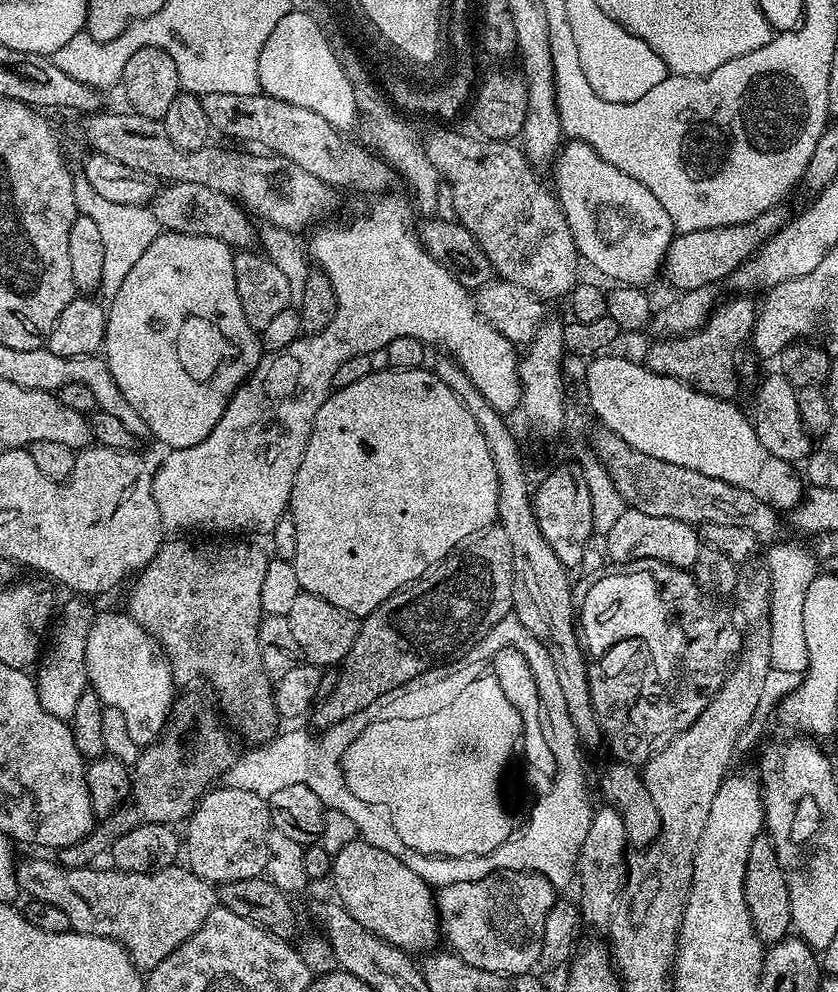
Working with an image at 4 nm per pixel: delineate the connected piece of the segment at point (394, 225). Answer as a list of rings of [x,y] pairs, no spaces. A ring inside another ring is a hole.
[[[383,196],[376,198],[381,198],[381,200],[373,202],[372,214],[366,220],[352,220],[349,224],[336,224],[333,228],[322,229],[321,232],[313,231],[311,233],[311,235],[313,234],[312,241],[306,244],[306,252],[310,257],[311,263],[318,266],[319,271],[328,273],[330,282],[334,286],[336,313],[330,322],[330,326],[326,326],[326,330],[321,332],[301,335],[299,340],[290,342],[290,346],[286,346],[277,352],[264,352],[256,369],[248,375],[247,380],[241,384],[240,389],[230,398],[222,418],[218,418],[218,426],[214,426],[214,430],[210,430],[210,434],[206,434],[206,438],[202,438],[202,442],[198,442],[189,448],[178,448],[169,451],[167,453],[169,456],[160,465],[155,465],[152,474],[152,493],[154,494],[154,502],[158,502],[158,514],[164,519],[165,533],[190,534],[186,532],[194,531],[201,524],[204,528],[221,528],[224,532],[236,532],[232,534],[248,534],[244,532],[270,534],[274,530],[278,518],[282,518],[289,511],[292,503],[292,491],[294,490],[294,478],[298,478],[298,466],[302,466],[302,458],[306,454],[306,446],[310,442],[312,423],[322,406],[322,402],[326,402],[326,398],[332,395],[334,391],[332,383],[334,382],[334,374],[338,371],[338,366],[342,366],[342,362],[346,362],[350,358],[372,356],[379,353],[390,342],[394,342],[394,338],[418,338],[426,346],[437,344],[438,347],[448,350],[447,355],[455,359],[466,374],[466,378],[470,378],[470,382],[474,382],[476,389],[483,394],[486,402],[490,402],[490,406],[494,406],[496,412],[509,414],[508,412],[514,411],[515,408],[517,411],[521,407],[520,362],[517,345],[505,340],[503,334],[498,330],[494,330],[494,326],[490,326],[490,322],[486,322],[480,317],[480,312],[476,308],[476,302],[471,291],[455,290],[456,292],[451,292],[450,289],[444,288],[444,280],[452,286],[456,284],[456,279],[454,274],[450,274],[450,270],[446,270],[446,266],[439,264],[421,244],[414,220],[412,224],[412,216],[414,217],[413,205],[409,201],[407,204],[400,196]]]

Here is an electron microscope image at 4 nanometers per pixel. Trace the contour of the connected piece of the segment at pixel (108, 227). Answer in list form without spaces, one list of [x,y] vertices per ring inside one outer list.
[[[77,179],[74,183],[74,198],[76,211],[79,215],[90,218],[94,226],[98,226],[98,234],[102,237],[102,282],[98,292],[101,297],[111,298],[118,294],[126,274],[134,270],[138,258],[150,247],[150,242],[158,238],[162,231],[158,218],[154,218],[151,207],[143,204],[119,204],[106,202],[99,194],[94,194],[94,186],[84,179]]]

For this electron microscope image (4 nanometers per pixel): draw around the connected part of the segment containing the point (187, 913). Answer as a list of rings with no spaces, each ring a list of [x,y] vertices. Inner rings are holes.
[[[48,860],[19,861],[16,864],[16,885],[21,893],[29,892],[27,895],[31,899],[50,902],[50,906],[58,906],[58,910],[63,910],[66,918],[70,918],[71,931],[119,942],[144,974],[152,972],[154,966],[166,958],[166,954],[174,954],[174,950],[178,950],[178,946],[182,946],[182,942],[186,942],[186,938],[190,938],[190,934],[194,934],[218,906],[217,889],[207,880],[198,878],[198,874],[194,874],[187,866],[142,873],[119,871],[112,866],[96,867],[65,868],[56,862],[51,864]]]

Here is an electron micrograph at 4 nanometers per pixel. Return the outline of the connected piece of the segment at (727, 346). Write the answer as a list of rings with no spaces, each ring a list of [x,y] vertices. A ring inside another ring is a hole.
[[[740,294],[737,300],[728,300],[712,312],[700,328],[687,335],[673,335],[671,338],[656,338],[642,357],[643,363],[654,374],[669,376],[689,384],[702,394],[710,394],[719,400],[731,401],[740,388],[740,376],[736,373],[736,355],[740,347],[749,343],[752,327],[756,324],[757,301],[747,300]]]

